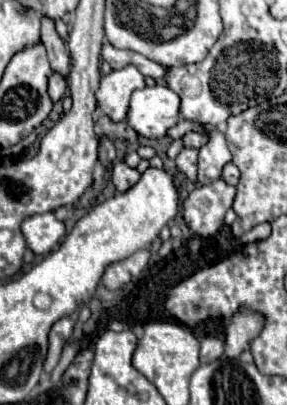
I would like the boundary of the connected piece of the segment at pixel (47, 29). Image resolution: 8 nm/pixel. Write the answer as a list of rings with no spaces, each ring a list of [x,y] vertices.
[[[41,16],[41,42],[47,48],[47,56],[49,56],[49,64],[53,72],[67,76],[69,74],[69,50],[55,30],[55,20],[47,16]]]

